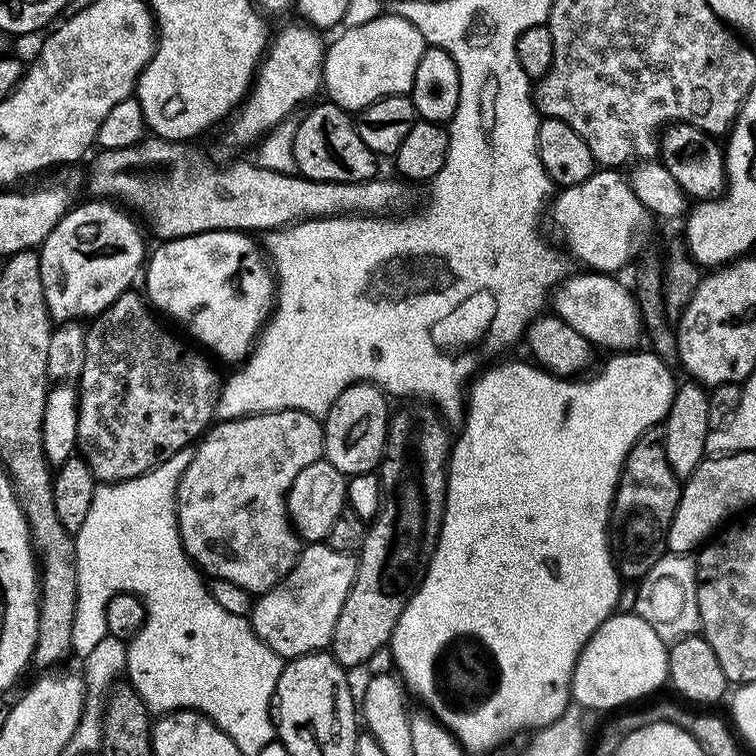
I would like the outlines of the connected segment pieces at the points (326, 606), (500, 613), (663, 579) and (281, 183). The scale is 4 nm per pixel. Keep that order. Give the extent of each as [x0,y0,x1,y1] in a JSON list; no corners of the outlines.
[[250,542,357,658],[390,350,678,754],[635,554,700,642],[88,138,409,242]]

